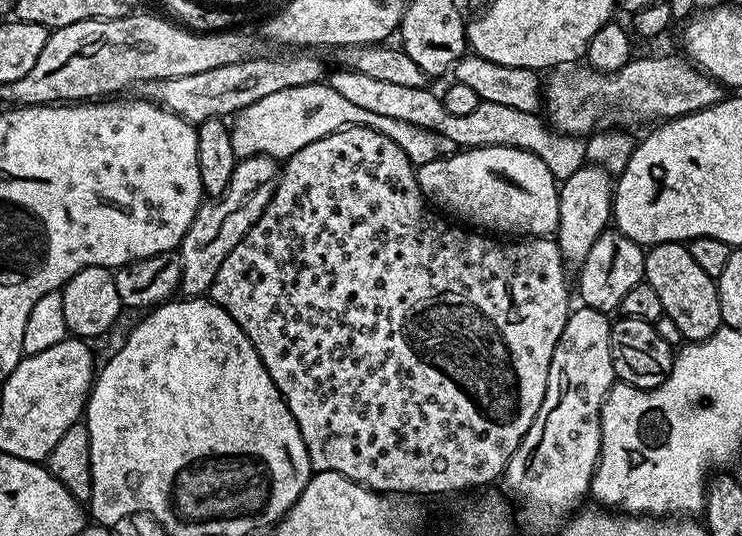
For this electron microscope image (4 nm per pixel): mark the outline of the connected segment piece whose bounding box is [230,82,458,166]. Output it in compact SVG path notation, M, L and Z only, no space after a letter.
M309 82L306 86L278 90L243 108L235 120L236 125L233 123L230 131L237 158L259 154L283 162L302 150L302 146L310 146L310 142L318 142L318 138L326 138L343 128L353 126L373 128L386 134L390 142L394 142L405 152L413 166L445 160L458 150L458 145L446 138L446 134L438 134L410 122L398 122L398 118L382 118L382 114L370 114L370 110L362 110L362 106L356 106L349 99L342 98L327 82Z

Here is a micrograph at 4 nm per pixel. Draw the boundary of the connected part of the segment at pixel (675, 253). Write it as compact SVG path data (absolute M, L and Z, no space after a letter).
M683 243L651 245L644 257L644 280L654 286L658 299L662 301L664 315L674 322L674 326L678 326L685 341L705 340L722 327L715 279L706 274L694 258L690 258Z

